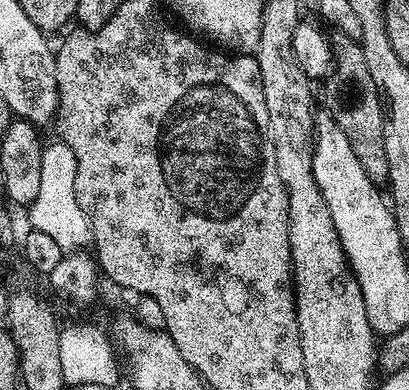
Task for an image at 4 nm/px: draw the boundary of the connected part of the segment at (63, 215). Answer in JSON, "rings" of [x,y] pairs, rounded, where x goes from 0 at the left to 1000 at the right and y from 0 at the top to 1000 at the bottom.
{"rings":[[[149,356],[137,359],[137,372],[117,369],[100,408],[100,482],[90,487],[90,510],[71,531],[71,577],[90,592],[110,592],[110,603],[127,608],[139,633],[159,644],[203,644],[225,626],[222,574],[188,521],[186,459],[188,408],[171,377]]]}

